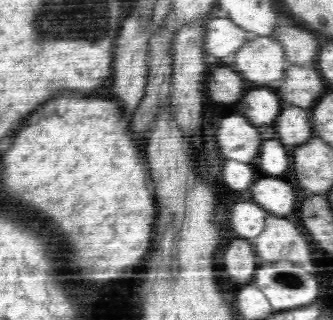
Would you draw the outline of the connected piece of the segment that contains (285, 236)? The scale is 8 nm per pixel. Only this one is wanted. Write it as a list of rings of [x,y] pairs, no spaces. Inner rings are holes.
[[[269,214],[262,234],[255,236],[252,241],[254,251],[258,256],[262,256],[264,262],[306,262],[312,256],[308,236],[290,220],[280,216]]]

